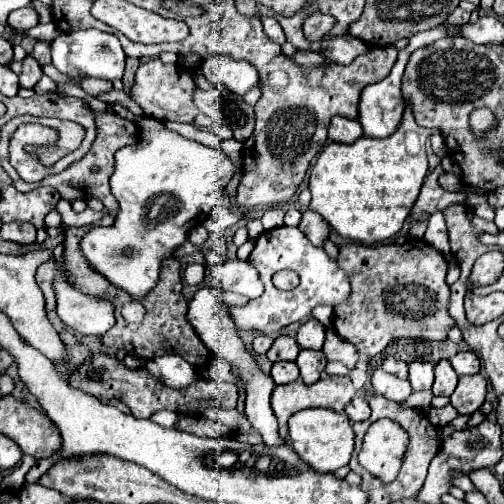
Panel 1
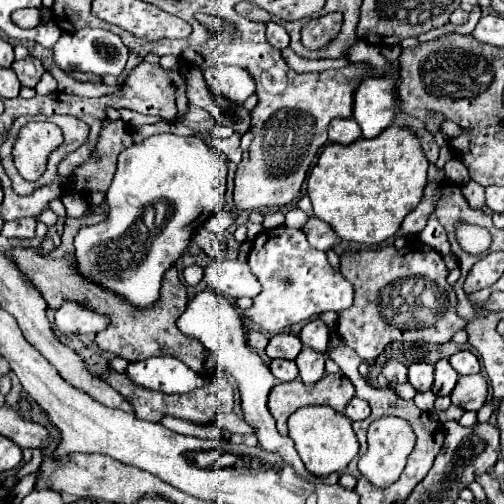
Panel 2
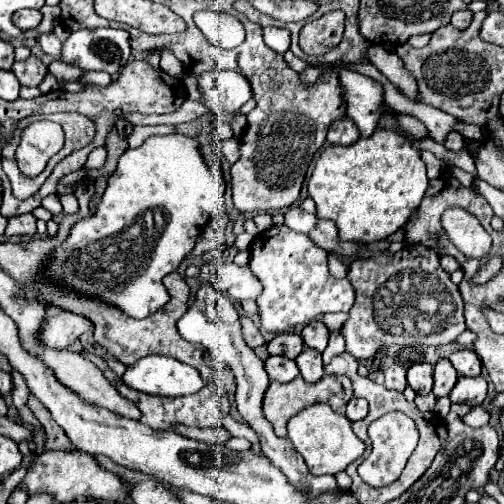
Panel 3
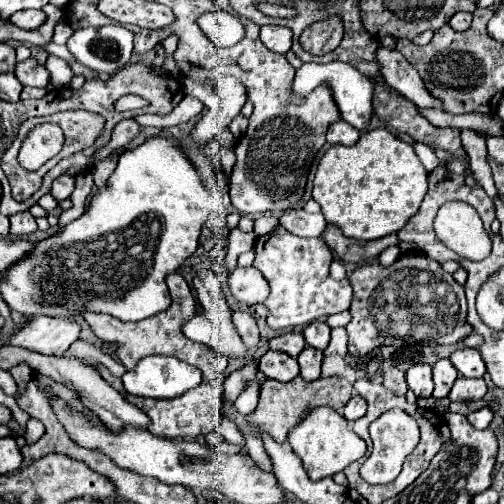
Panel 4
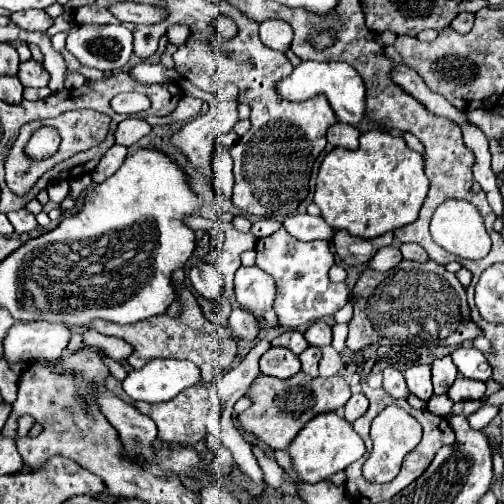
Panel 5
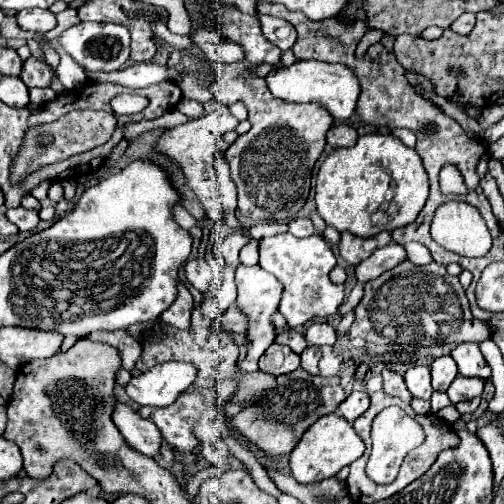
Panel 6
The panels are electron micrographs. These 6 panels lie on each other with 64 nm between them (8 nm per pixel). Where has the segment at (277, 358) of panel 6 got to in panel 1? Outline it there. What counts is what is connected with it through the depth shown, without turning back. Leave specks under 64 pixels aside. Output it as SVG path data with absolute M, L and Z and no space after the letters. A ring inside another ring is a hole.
M276 362L272 366L272 378L276 384L288 384L298 378L298 368L294 362Z

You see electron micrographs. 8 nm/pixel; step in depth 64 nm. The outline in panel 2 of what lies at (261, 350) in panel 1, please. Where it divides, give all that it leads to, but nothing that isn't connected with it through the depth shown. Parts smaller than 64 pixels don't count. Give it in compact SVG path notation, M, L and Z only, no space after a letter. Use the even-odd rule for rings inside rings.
M250 330L248 332L248 346L254 348L254 350L264 350L268 344L268 336L266 334L260 334L258 330Z

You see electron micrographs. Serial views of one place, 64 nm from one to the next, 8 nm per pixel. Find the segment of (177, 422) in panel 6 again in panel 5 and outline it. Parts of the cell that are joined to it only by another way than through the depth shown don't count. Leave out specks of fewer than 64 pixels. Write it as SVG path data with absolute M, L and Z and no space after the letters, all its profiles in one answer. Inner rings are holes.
M196 384L192 388L186 388L184 392L180 392L172 402L168 404L142 404L142 402L134 402L134 406L150 416L156 426L158 426L158 438L168 442L168 444L178 444L178 446L194 446L202 440L204 432L206 432L206 426L204 426L204 420L206 420L206 414L210 410L210 400L208 400L208 388L204 384Z

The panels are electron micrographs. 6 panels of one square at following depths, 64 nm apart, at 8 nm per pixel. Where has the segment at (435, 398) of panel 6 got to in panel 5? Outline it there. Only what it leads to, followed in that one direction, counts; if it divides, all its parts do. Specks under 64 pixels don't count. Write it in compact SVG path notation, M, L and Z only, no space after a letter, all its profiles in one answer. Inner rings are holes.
M433 394L427 402L427 409L438 416L444 417L451 411L453 404L447 394Z

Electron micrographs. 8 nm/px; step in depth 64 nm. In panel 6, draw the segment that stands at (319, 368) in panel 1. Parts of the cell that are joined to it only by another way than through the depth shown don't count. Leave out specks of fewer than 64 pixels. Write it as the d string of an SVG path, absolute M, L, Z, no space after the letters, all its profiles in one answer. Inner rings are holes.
M308 346L308 348L300 354L300 358L302 358L302 368L304 368L306 372L310 372L310 374L318 374L318 360L320 360L320 356L322 356L322 352L320 352L318 346Z

